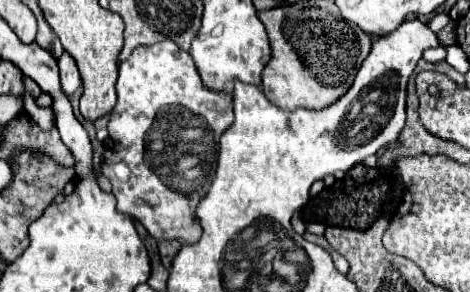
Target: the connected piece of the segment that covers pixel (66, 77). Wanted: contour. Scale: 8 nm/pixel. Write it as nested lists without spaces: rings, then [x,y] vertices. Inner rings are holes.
[[[64,52],[60,58],[58,58],[58,68],[60,68],[60,82],[62,82],[62,90],[66,94],[72,94],[78,90],[80,86],[80,72],[78,72],[78,66],[76,66],[76,60]]]

